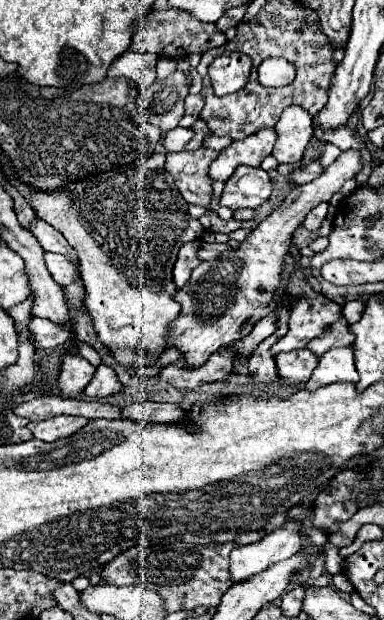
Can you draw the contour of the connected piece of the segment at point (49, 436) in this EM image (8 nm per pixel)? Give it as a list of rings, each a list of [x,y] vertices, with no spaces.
[[[55,416],[43,422],[29,422],[29,430],[35,438],[43,442],[55,442],[59,438],[67,438],[79,432],[89,420],[81,416]]]

